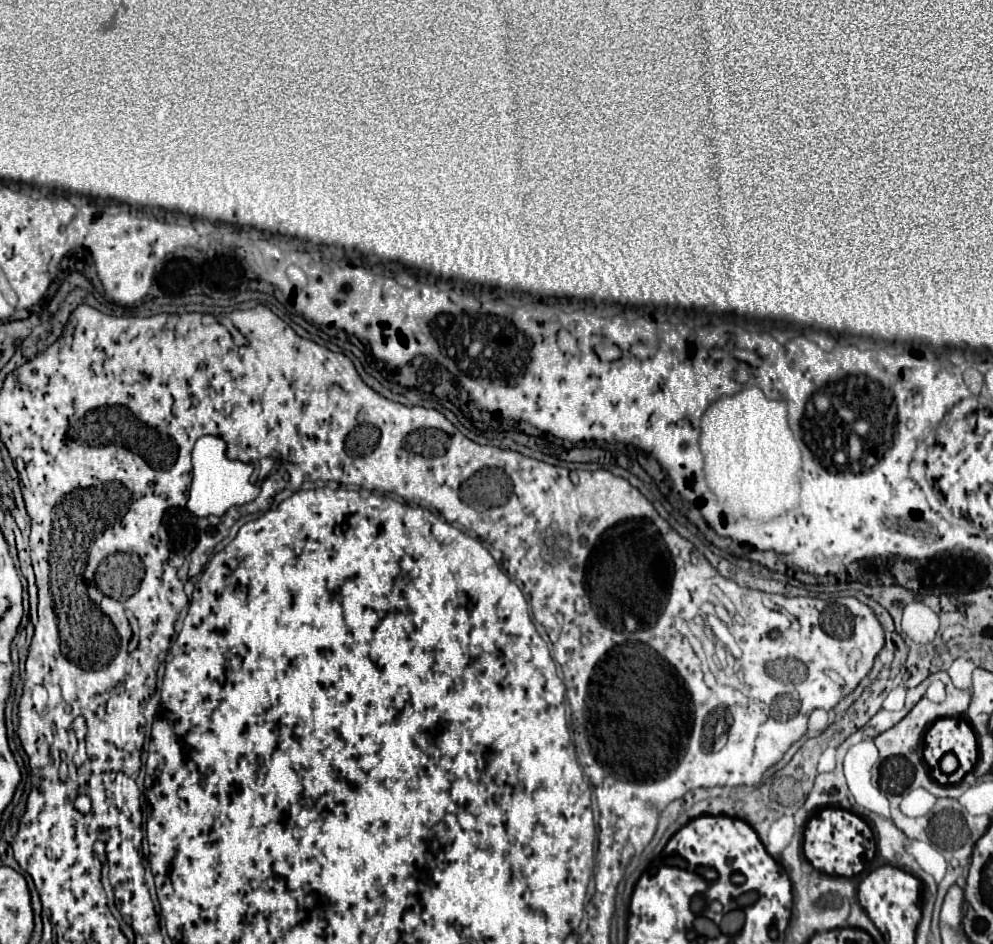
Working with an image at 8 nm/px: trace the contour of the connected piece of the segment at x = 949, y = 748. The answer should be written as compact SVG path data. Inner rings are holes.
M963 717L941 718L935 721L924 735L923 759L927 761L935 781L943 785L959 783L977 763L977 737ZM945 753L955 753L959 759L959 769L945 775L939 769L939 761Z

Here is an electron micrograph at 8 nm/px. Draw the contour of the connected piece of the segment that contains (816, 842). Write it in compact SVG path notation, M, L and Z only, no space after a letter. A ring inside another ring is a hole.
M823 807L813 811L803 829L803 853L807 861L815 869L833 877L853 877L865 869L871 855L875 855L875 849L875 837L867 821L857 813L841 807Z

